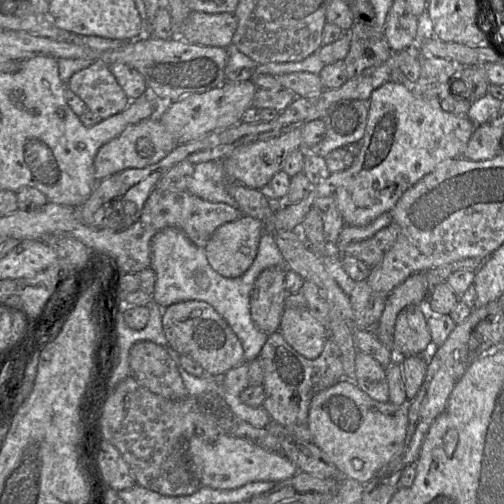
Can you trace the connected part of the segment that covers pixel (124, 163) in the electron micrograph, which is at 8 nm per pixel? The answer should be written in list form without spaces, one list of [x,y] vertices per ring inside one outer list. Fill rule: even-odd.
[[[155,117],[127,126],[117,137],[102,145],[94,158],[94,176],[101,181],[129,168],[144,168],[166,157],[179,144]]]

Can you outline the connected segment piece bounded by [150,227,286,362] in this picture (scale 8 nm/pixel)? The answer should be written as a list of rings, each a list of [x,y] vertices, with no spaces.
[[[167,227],[157,232],[150,243],[151,264],[156,281],[152,300],[161,308],[172,304],[198,300],[211,305],[226,321],[242,344],[245,361],[259,357],[268,334],[259,330],[250,313],[250,295],[259,274],[271,267],[286,268],[273,232],[264,232],[260,238],[257,254],[248,270],[237,278],[226,278],[217,273],[209,264],[204,248],[193,244],[180,230]]]

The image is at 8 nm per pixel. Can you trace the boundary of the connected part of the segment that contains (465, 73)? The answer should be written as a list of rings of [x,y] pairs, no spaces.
[[[482,66],[459,67],[451,83],[451,92],[457,99],[475,102],[488,93],[490,85]]]

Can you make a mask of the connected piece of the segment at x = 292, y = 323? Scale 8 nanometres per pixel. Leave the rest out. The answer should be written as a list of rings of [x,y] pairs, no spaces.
[[[285,307],[278,331],[295,351],[309,360],[320,356],[330,337],[327,327],[314,318],[308,309]]]

